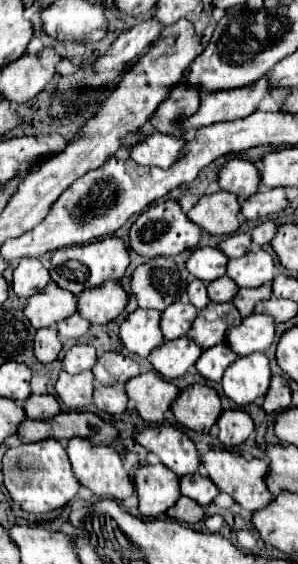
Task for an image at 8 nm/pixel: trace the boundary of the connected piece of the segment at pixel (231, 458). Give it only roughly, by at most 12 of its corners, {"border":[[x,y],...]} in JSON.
{"border":[[202,453],[216,487],[254,513],[272,503],[266,459]]}

